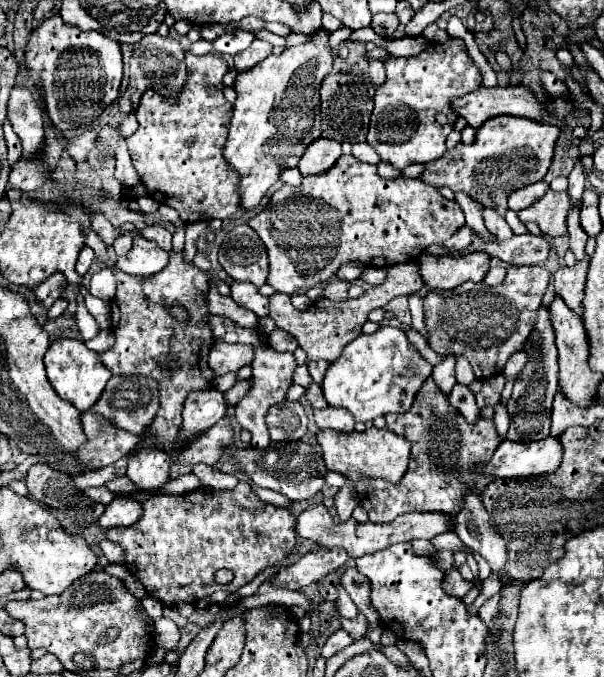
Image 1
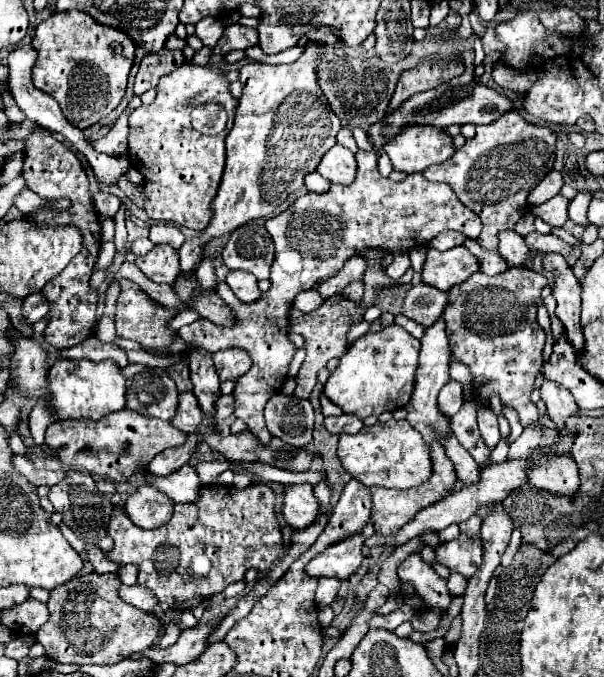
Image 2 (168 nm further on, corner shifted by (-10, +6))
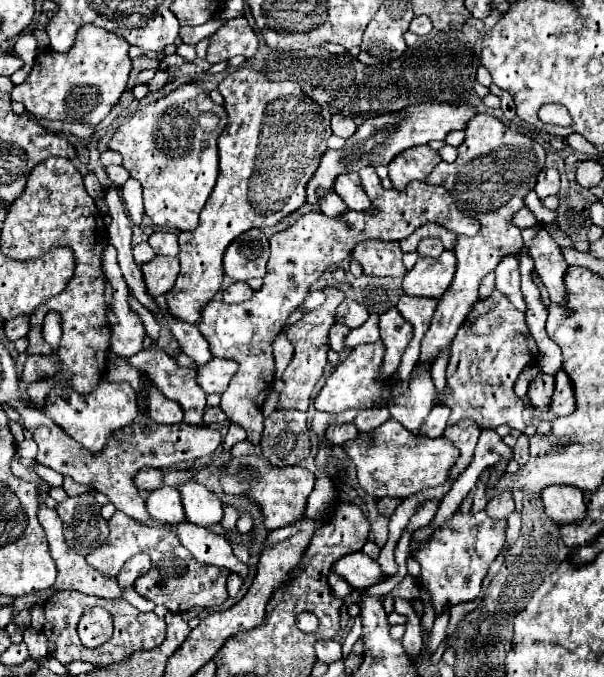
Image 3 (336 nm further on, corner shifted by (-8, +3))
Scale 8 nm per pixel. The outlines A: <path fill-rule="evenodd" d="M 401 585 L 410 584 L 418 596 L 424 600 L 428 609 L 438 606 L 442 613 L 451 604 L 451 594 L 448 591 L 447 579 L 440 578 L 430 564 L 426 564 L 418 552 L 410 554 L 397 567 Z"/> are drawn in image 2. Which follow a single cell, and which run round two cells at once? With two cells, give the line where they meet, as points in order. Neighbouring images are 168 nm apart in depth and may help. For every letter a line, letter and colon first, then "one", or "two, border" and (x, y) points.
A: one

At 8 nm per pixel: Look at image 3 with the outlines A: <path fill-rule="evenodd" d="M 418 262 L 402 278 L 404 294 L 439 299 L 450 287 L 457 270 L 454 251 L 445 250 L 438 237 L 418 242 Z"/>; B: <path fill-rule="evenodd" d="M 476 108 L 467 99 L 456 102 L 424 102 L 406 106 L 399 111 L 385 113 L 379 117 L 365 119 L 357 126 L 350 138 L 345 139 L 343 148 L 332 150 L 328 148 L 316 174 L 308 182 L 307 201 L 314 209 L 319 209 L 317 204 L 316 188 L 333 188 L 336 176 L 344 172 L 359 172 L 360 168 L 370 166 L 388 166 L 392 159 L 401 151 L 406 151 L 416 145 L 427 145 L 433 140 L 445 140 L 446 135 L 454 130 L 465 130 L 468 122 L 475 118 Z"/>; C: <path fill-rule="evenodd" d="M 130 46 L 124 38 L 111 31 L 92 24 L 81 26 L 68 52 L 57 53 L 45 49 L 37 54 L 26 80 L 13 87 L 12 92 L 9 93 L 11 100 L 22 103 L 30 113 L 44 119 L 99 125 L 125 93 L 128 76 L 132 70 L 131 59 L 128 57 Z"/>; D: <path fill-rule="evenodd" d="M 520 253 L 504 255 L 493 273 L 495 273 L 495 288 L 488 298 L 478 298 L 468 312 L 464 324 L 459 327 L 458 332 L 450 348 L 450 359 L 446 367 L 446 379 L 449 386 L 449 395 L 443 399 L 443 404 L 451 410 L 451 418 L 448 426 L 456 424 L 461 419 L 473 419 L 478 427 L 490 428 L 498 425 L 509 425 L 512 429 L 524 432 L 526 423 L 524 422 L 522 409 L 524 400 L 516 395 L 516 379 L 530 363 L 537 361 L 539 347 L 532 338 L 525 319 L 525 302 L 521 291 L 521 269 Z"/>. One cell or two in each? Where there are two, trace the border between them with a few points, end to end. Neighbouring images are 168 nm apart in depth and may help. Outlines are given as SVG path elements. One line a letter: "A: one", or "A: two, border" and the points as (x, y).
A: two, border (445, 250), (436, 257), (419, 257)
B: one
C: one
D: two, border (495, 288), (501, 290), (514, 306), (524, 312)

